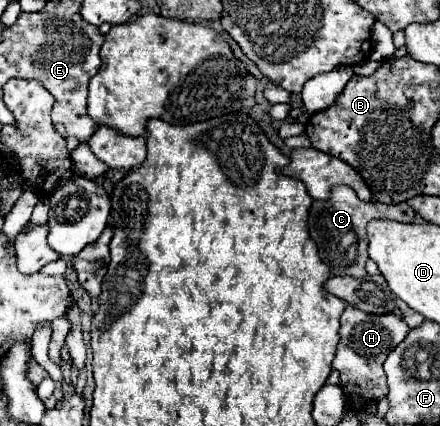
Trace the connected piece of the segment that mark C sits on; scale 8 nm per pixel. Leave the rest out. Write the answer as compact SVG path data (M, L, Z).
M339 186L333 188L331 198L327 202L315 200L309 212L309 232L319 248L321 260L331 268L333 276L353 276L363 278L367 276L365 264L367 256L367 222L377 218L393 218L397 222L413 222L415 212L409 204L383 204L383 202L363 202L357 198L353 188Z

